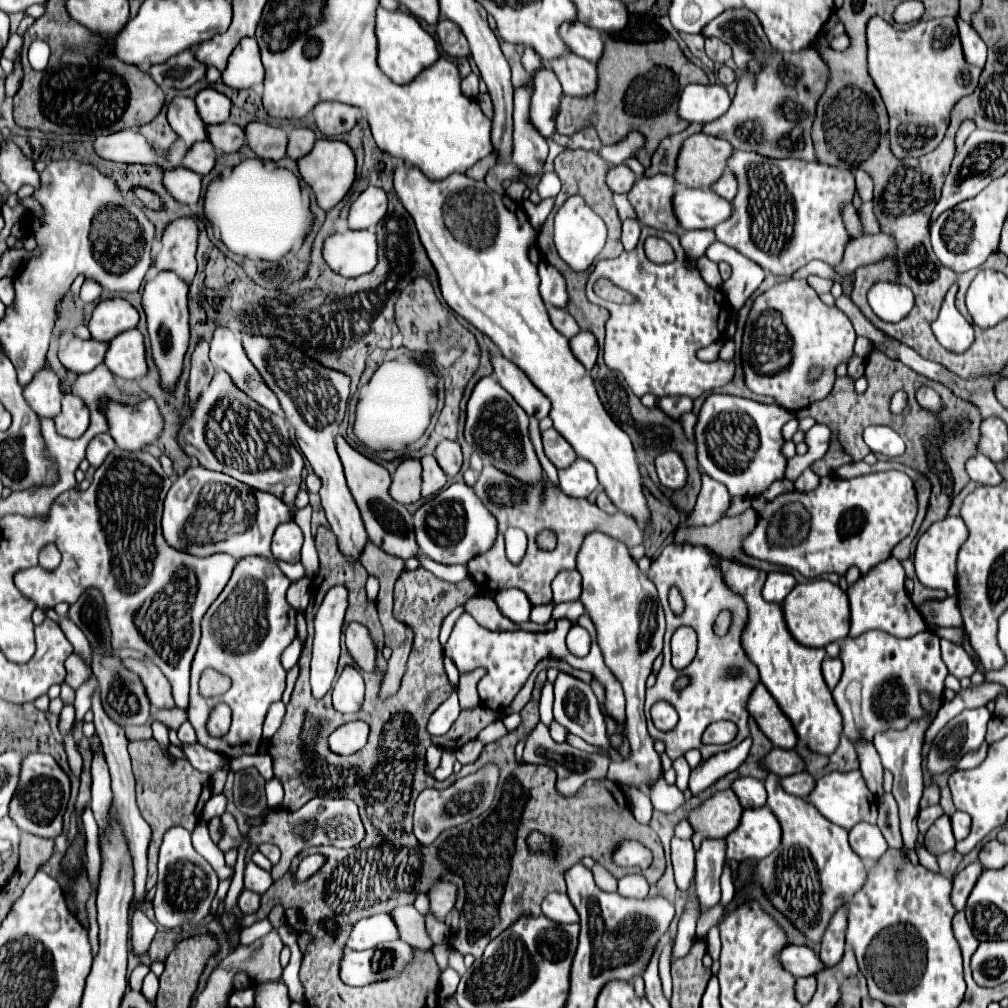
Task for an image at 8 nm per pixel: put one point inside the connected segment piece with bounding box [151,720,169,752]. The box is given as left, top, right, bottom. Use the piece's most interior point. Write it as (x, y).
(159, 729)

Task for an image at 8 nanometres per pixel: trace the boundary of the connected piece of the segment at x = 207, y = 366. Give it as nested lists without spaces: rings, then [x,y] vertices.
[[[201,338],[191,354],[191,376],[189,376],[189,398],[191,402],[197,400],[197,396],[203,392],[203,388],[213,378],[213,364],[209,360],[209,342]]]

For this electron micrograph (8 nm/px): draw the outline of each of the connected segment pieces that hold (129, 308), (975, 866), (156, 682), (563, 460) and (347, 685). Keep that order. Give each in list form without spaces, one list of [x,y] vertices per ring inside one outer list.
[[[123,298],[101,300],[89,320],[89,330],[95,340],[113,340],[121,332],[137,328],[139,312]]]
[[[973,862],[967,868],[963,868],[955,878],[953,878],[953,892],[951,892],[951,902],[955,904],[957,910],[963,910],[967,904],[967,896],[975,888],[979,876],[983,874],[983,864]]]
[[[123,660],[123,664],[127,664],[127,668],[131,668],[135,674],[141,676],[151,704],[155,704],[157,708],[175,706],[171,696],[171,686],[167,678],[159,672],[159,668],[155,668],[151,662],[139,662],[139,660]]]
[[[549,428],[549,430],[543,432],[543,448],[545,448],[545,454],[549,456],[549,460],[559,470],[561,468],[567,468],[577,458],[577,454],[571,448],[571,444],[555,428]]]
[[[347,666],[333,686],[333,706],[339,712],[357,712],[363,704],[363,676],[353,666]]]

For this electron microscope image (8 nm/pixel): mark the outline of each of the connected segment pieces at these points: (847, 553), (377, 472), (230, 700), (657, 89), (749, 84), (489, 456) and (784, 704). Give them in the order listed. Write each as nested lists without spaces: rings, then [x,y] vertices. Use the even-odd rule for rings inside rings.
[[[887,470],[849,480],[825,476],[821,478],[819,488],[811,492],[789,492],[769,502],[767,508],[759,512],[759,522],[755,530],[749,534],[749,538],[743,542],[743,548],[749,556],[789,566],[793,570],[799,570],[807,578],[817,578],[823,572],[845,574],[849,566],[857,566],[861,574],[865,574],[869,568],[889,558],[893,546],[899,544],[911,532],[915,516],[917,492],[913,480],[905,472]],[[791,502],[803,504],[811,514],[809,534],[795,546],[769,546],[769,518]]]
[[[337,434],[335,442],[337,442],[337,454],[339,454],[343,468],[345,468],[347,486],[349,486],[349,490],[351,490],[357,506],[359,506],[359,512],[361,512],[361,518],[363,518],[363,524],[365,524],[365,530],[367,530],[371,542],[375,542],[385,552],[399,556],[403,560],[415,556],[419,552],[419,548],[415,544],[413,518],[403,504],[399,504],[391,498],[391,494],[389,494],[389,486],[391,486],[389,472],[383,466],[379,466],[377,462],[363,456],[361,452],[357,452],[355,448],[351,448],[349,442],[341,434]]]
[[[245,556],[235,564],[227,586],[203,616],[203,636],[191,664],[191,692],[187,714],[189,722],[195,726],[199,744],[209,750],[221,752],[227,758],[257,752],[267,710],[273,702],[281,700],[281,694],[285,690],[285,670],[279,662],[279,656],[295,638],[295,610],[285,600],[289,584],[291,580],[279,570],[273,560],[261,556]],[[205,668],[215,668],[217,672],[227,674],[233,680],[229,692],[215,698],[203,698],[197,692],[197,682]],[[221,702],[225,702],[233,710],[233,722],[225,736],[215,738],[207,732],[207,720],[213,706]]]
[[[605,38],[605,54],[597,64],[599,68],[599,92],[583,100],[571,96],[561,98],[561,108],[557,116],[557,132],[571,136],[579,130],[593,126],[605,144],[619,142],[627,132],[637,130],[647,138],[643,152],[637,160],[649,168],[651,156],[663,138],[683,132],[689,122],[677,114],[679,96],[683,88],[691,82],[709,84],[707,74],[685,58],[679,44],[671,38],[659,42],[627,42],[619,38]]]
[[[807,48],[807,52],[785,52],[783,56],[773,56],[771,64],[767,64],[761,74],[753,76],[747,72],[745,78],[737,82],[737,94],[733,98],[731,108],[719,120],[705,124],[703,132],[729,140],[735,150],[751,150],[767,158],[799,158],[807,162],[817,162],[817,154],[811,140],[811,126],[815,120],[817,102],[823,96],[829,80],[831,70],[823,60],[819,60],[819,54],[813,48]]]
[[[485,376],[477,382],[469,402],[467,402],[467,424],[465,424],[465,440],[473,446],[473,450],[483,458],[485,464],[493,464],[499,470],[525,480],[527,484],[535,484],[543,478],[541,464],[535,456],[533,444],[527,434],[529,416],[503,392],[499,382],[491,376]]]
[[[713,552],[713,554],[715,554],[713,564],[719,568],[719,572],[723,572],[725,584],[737,596],[741,596],[747,604],[749,618],[747,618],[747,626],[743,630],[741,640],[743,640],[745,654],[759,668],[761,682],[767,686],[771,696],[779,702],[779,708],[793,722],[799,740],[807,740],[807,746],[813,752],[831,754],[837,748],[837,742],[839,742],[839,736],[843,730],[843,722],[841,722],[841,714],[833,702],[831,690],[827,688],[823,674],[821,674],[821,662],[827,656],[825,648],[807,648],[807,646],[799,644],[797,640],[793,640],[793,636],[785,624],[781,604],[765,602],[765,598],[761,594],[765,578],[767,578],[765,572],[751,568],[751,566],[743,566],[741,562],[735,562],[735,560],[721,556],[717,552]]]

